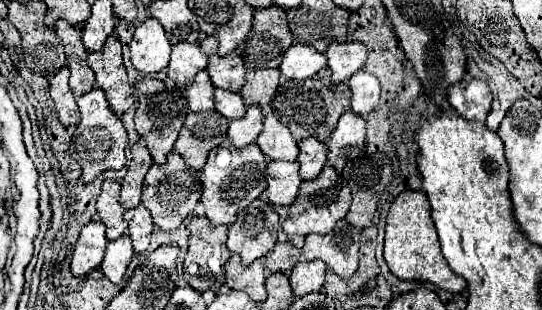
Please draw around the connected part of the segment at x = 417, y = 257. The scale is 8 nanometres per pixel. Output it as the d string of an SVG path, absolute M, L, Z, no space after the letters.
M403 190L391 204L387 214L387 230L385 230L385 260L389 270L401 280L417 280L417 282L431 282L441 290L447 292L463 292L465 278L457 276L439 248L437 230L433 226L429 214L429 200L425 194L415 190Z

